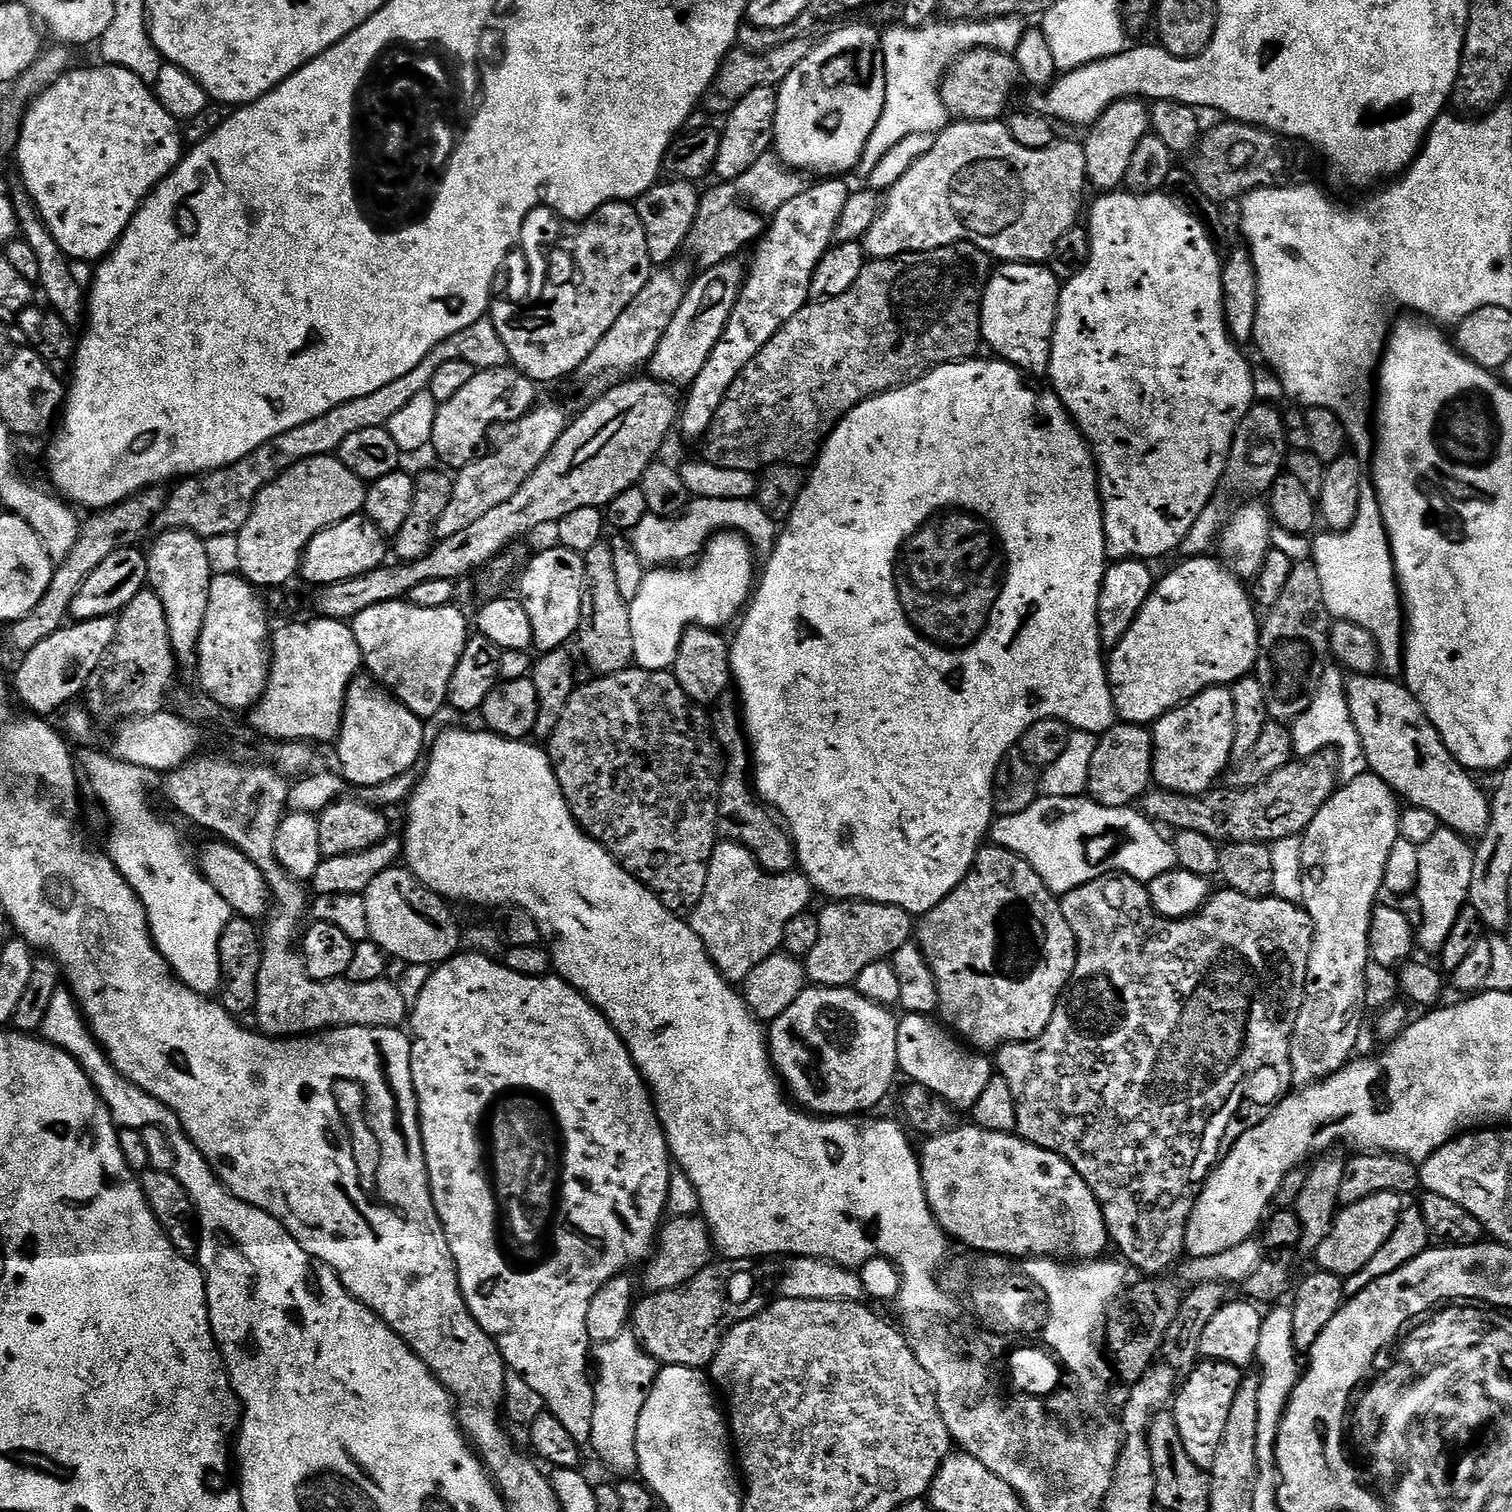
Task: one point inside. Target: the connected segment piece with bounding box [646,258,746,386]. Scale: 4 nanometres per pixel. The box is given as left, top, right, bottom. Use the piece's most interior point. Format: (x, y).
(707, 304)

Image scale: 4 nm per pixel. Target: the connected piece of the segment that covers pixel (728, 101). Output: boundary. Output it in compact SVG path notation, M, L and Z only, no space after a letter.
M797 38L788 40L785 44L780 44L769 52L759 54L743 50L729 52L721 64L714 82L709 86L708 92L704 96L702 108L720 116L719 118L727 117L728 113L734 110L734 106L738 106L738 102L742 102L742 98L746 98L746 94L750 94L750 90L779 86L788 77L790 70L794 70L794 66L798 66L798 62L802 62L802 58L809 56L813 47L813 41Z

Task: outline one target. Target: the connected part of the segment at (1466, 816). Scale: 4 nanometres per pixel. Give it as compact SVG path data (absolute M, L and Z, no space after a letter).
M1352 674L1347 677L1344 693L1348 695L1350 718L1358 730L1358 737L1361 739L1362 750L1365 752L1371 775L1380 776L1382 782L1392 787L1397 797L1411 807L1430 810L1430 814L1439 818L1441 825L1449 828L1451 832L1457 832L1465 838L1483 836L1492 817L1489 793L1487 791L1484 793L1472 781L1475 780L1473 773L1463 768L1452 757L1450 750L1446 750L1438 730L1434 730L1430 718L1426 718L1422 706L1414 698L1412 691L1396 678L1385 678L1380 674L1375 676Z

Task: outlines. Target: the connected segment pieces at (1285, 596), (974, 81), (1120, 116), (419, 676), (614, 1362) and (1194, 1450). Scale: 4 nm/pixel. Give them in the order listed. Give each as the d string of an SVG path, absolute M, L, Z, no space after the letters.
M1293 563L1278 602L1267 609L1265 616L1268 617L1263 617L1260 625L1260 656L1256 659L1254 675L1262 682L1269 717L1276 722L1291 722L1310 706L1330 660L1328 631L1334 620L1326 610L1315 564Z
M971 48L949 64L940 86L940 97L949 113L960 120L1000 120L1009 111L1008 99L1016 80L1018 84L1016 62L1007 51Z
M1143 99L1115 100L1087 129L1088 137L1082 140L1086 154L1087 183L1097 189L1097 193L1115 192L1123 185L1126 170L1134 149L1142 138L1149 135L1149 105Z
M407 599L382 602L362 610L351 620L352 633L358 638L363 667L376 683L387 688L415 716L427 722L448 704L450 678L462 658L470 635L470 620L452 604L427 608Z
M631 1331L594 1348L594 1430L590 1448L612 1472L632 1474L639 1469L636 1434L642 1406L646 1406L648 1391L658 1371L658 1362L649 1354Z
M1204 1360L1183 1377L1175 1393L1174 1413L1178 1431L1187 1454L1200 1468L1211 1469L1214 1454L1218 1454L1222 1430L1226 1430L1226 1418L1230 1418L1230 1405L1234 1403L1234 1394L1238 1394L1241 1379L1241 1369L1232 1364Z

